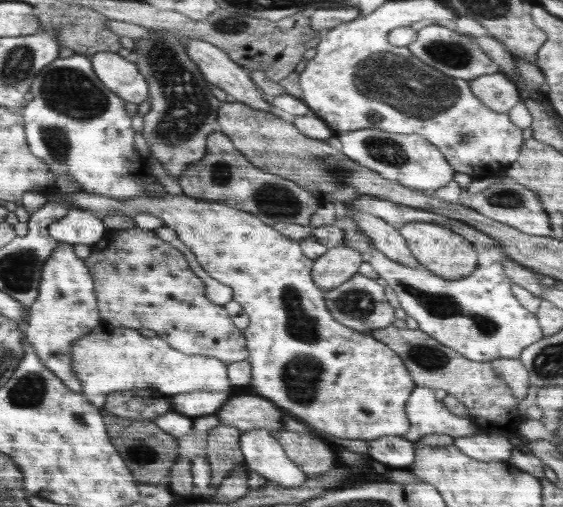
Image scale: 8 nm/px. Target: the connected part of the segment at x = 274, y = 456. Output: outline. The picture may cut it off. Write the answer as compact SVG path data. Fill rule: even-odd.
M250 430L243 432L240 438L241 452L248 470L258 468L258 474L264 476L260 468L268 468L274 472L272 478L280 478L280 484L284 478L292 478L292 487L300 486L307 479L307 474L286 457L282 445L270 436L268 430Z

